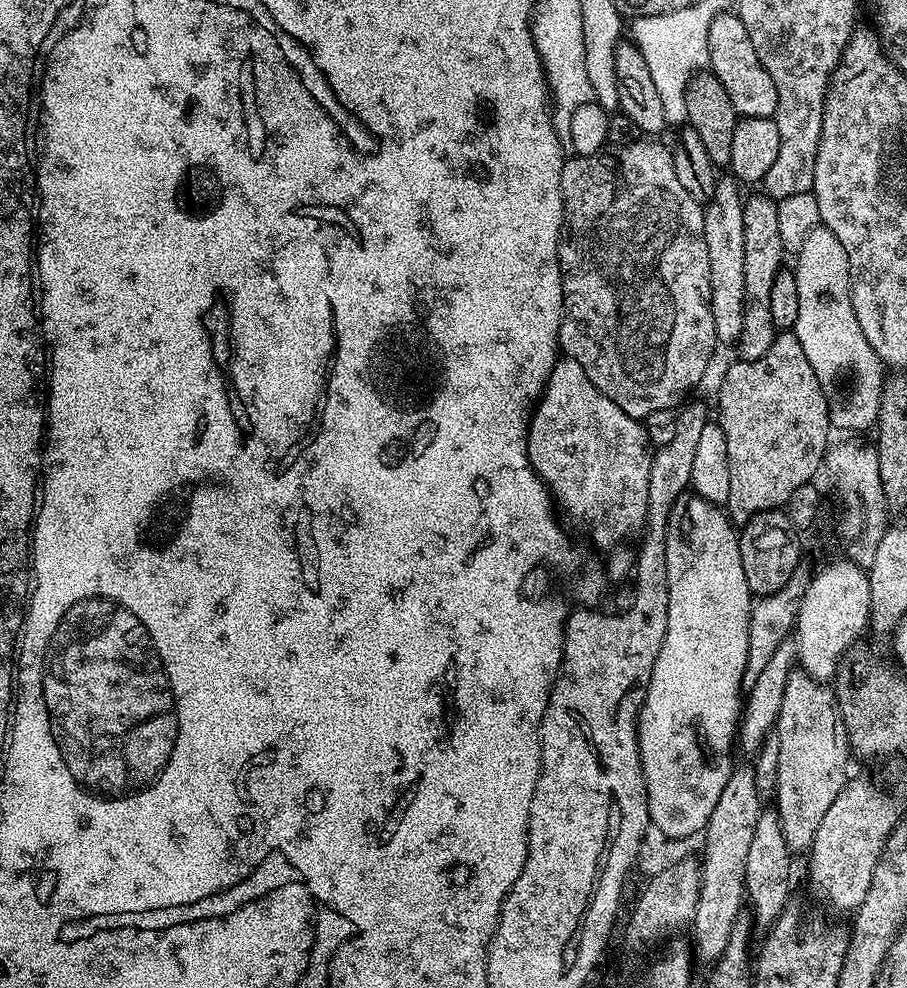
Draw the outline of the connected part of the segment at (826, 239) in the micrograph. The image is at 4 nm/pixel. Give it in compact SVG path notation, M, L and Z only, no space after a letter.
M821 226L806 234L806 242L802 242L802 250L795 253L794 260L798 282L798 322L794 331L798 342L802 342L802 351L806 353L810 366L814 366L820 383L825 386L831 386L847 372L852 375L852 393L844 408L831 409L831 427L848 432L844 434L875 429L876 419L880 417L880 397L886 383L886 368L878 354L874 354L870 342L866 342L862 326L858 326L858 314L854 314L852 305L846 250L842 250L842 242L834 238L829 228Z

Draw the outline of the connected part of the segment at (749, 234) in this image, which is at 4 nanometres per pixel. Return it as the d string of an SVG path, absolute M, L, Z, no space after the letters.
M757 194L748 196L744 201L744 229L746 230L746 298L742 314L742 334L734 348L738 350L739 359L753 360L762 358L776 341L777 329L770 318L770 289L774 278L780 273L785 263L786 253L782 246L782 234L778 230L777 201Z

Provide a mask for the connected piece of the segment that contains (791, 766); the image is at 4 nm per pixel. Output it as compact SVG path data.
M793 670L786 678L786 691L774 731L779 737L777 784L774 807L782 822L782 835L793 854L811 849L814 834L834 798L850 779L848 735L840 721L840 706L833 689L803 670Z

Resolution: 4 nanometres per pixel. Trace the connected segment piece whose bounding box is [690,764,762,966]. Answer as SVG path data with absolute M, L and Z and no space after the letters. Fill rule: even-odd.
M751 765L735 767L702 834L704 852L700 854L700 896L690 925L693 957L710 966L721 956L733 924L744 904L747 853L762 811L761 795Z

